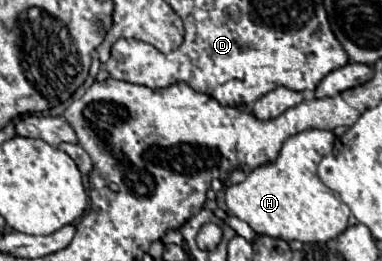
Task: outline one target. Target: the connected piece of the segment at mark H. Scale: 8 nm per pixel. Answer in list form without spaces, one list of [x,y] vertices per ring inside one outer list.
[[[309,129],[309,131],[301,131],[293,137],[289,137],[283,143],[275,161],[255,167],[243,183],[229,185],[225,189],[227,209],[233,215],[237,215],[241,221],[249,223],[249,227],[255,233],[281,237],[285,241],[297,239],[303,243],[321,243],[321,241],[329,241],[329,239],[337,237],[339,233],[343,233],[347,229],[349,207],[339,199],[339,195],[335,191],[331,191],[327,185],[323,185],[317,177],[317,165],[325,155],[329,155],[333,151],[333,143],[335,143],[333,131],[323,131],[323,129]]]

